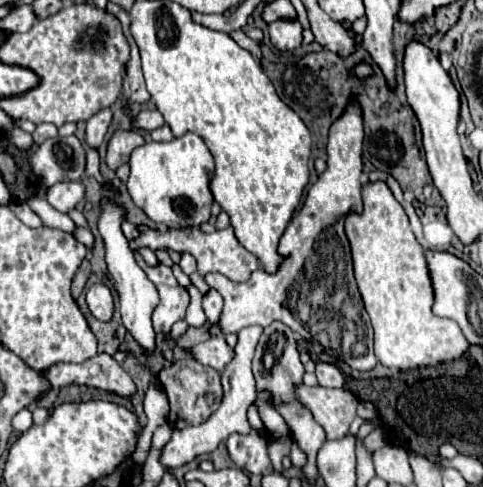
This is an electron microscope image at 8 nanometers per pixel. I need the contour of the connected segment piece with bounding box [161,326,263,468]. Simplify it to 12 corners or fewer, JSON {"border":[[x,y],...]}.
{"border":[[261,326],[237,334],[221,372],[223,400],[199,426],[173,429],[161,464],[177,468],[249,434],[255,400],[251,360]]}

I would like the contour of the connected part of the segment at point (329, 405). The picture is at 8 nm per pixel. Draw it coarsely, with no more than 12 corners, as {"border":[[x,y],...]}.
{"border":[[299,384],[295,398],[325,430],[349,434],[359,404],[349,390]]}

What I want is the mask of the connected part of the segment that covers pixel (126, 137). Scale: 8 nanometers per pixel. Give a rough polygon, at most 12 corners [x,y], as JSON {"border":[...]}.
{"border":[[119,130],[109,140],[107,164],[117,170],[143,146],[135,130]]}

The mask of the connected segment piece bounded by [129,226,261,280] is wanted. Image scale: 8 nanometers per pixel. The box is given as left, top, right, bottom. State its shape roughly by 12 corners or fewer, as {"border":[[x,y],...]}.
{"border":[[139,226],[131,248],[189,252],[197,272],[249,278],[259,258],[233,226],[157,232]]}

